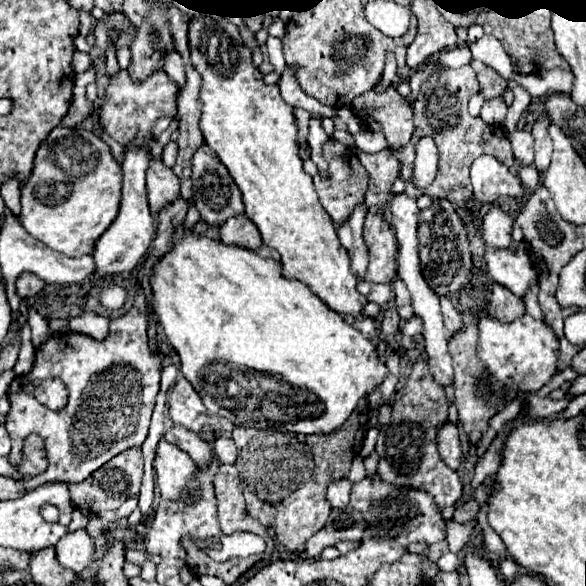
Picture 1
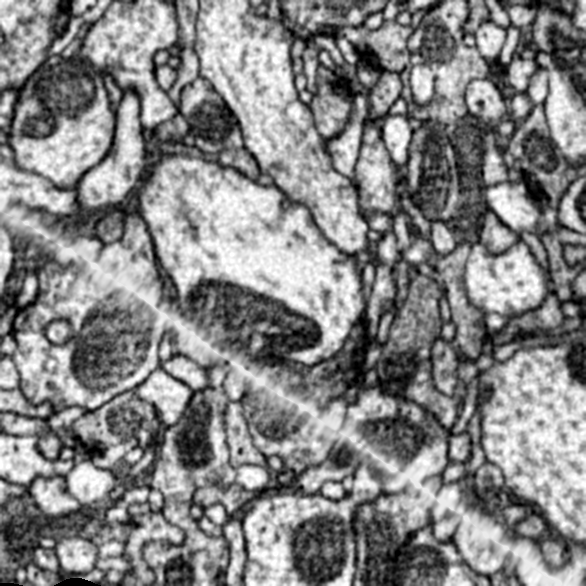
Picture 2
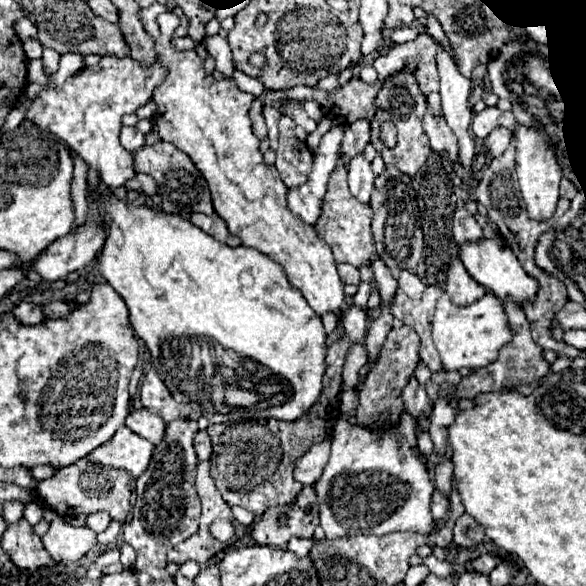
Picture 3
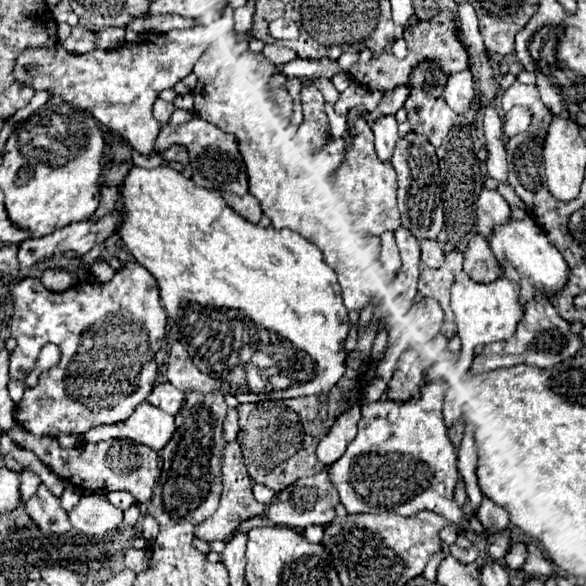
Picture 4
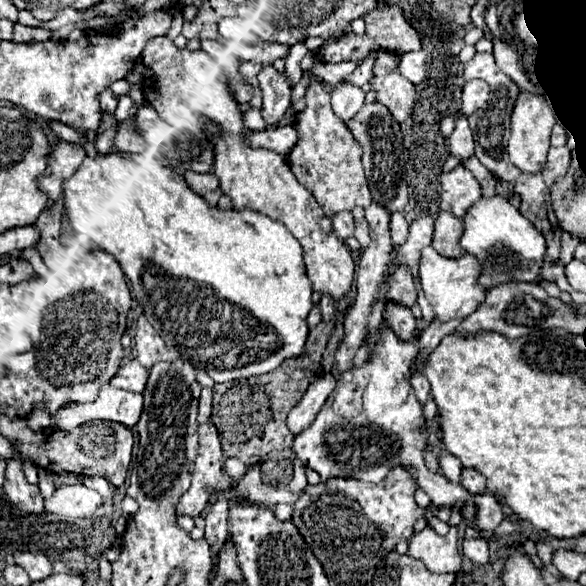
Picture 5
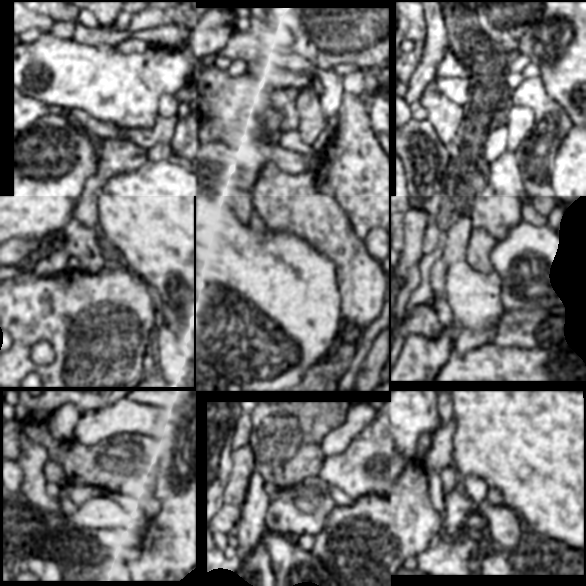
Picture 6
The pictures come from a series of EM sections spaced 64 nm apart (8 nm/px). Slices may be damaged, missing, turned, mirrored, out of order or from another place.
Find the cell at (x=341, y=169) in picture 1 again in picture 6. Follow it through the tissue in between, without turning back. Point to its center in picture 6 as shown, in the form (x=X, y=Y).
(x=313, y=121)

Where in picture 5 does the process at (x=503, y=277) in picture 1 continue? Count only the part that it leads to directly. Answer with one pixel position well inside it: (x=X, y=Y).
(x=509, y=248)

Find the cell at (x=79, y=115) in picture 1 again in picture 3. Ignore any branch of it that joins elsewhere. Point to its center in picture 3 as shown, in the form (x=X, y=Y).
(x=51, y=59)

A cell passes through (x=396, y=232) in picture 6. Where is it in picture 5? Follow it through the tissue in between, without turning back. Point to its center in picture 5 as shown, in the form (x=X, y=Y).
(x=361, y=225)

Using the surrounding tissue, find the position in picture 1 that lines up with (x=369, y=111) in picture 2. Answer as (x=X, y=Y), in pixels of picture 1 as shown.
(x=372, y=182)

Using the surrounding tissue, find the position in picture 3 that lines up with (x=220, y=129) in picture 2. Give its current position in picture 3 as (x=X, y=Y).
(x=187, y=191)

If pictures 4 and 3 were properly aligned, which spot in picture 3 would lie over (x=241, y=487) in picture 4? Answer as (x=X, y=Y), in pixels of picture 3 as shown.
(x=217, y=509)

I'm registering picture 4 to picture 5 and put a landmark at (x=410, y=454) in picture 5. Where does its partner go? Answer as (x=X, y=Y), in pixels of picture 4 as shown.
(x=435, y=488)

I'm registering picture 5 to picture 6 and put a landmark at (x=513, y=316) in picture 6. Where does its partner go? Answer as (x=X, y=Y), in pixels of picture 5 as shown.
(x=481, y=300)

